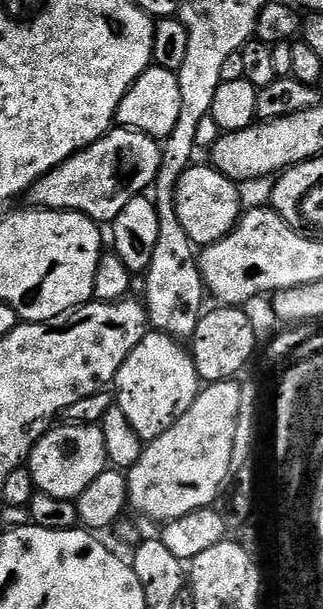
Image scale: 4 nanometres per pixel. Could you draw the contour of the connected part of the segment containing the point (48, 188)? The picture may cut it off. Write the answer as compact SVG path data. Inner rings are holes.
M118 127L107 131L103 139L96 140L91 147L76 152L68 161L64 161L56 169L52 169L40 181L30 186L28 199L35 208L43 211L75 211L86 215L99 225L113 224L114 219L128 205L130 199L149 192L154 185L154 178L160 169L162 148L159 140L139 131L130 131L126 127Z

